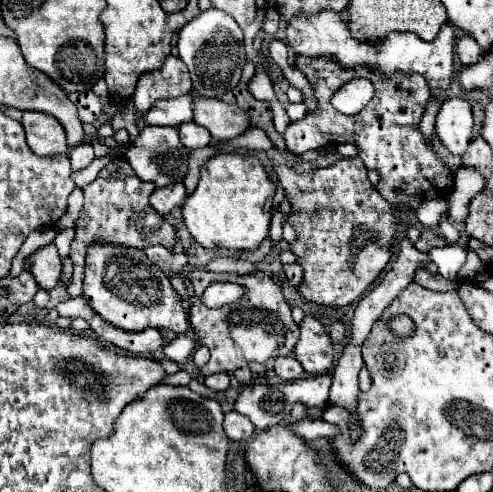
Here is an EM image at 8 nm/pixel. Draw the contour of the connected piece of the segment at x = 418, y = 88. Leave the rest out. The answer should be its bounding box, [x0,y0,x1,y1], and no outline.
[284,54,454,210]

